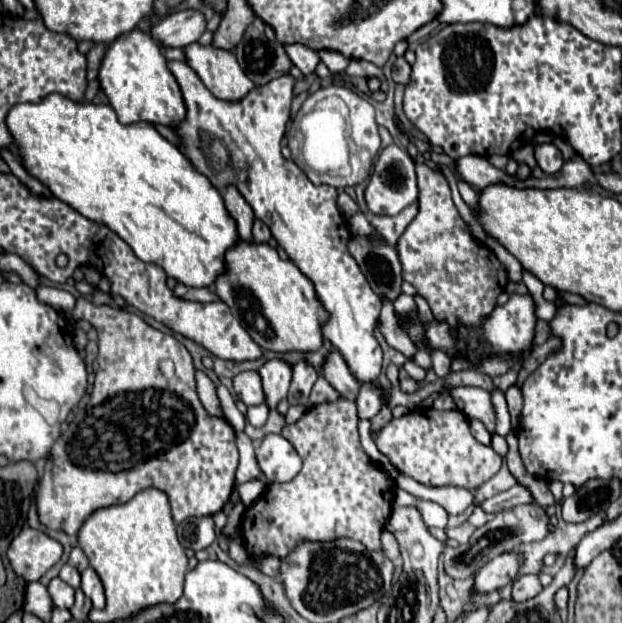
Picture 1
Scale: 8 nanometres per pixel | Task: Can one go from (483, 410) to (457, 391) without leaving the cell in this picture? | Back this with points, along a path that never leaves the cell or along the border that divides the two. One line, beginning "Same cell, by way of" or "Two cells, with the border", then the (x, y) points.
Same cell, by way of (480, 401)

